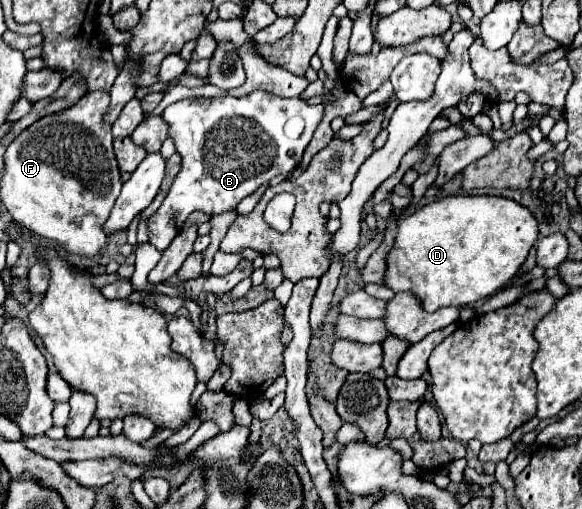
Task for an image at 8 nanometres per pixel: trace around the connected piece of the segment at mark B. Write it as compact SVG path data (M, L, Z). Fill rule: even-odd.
M256 89L244 97L212 97L212 99L182 99L168 105L162 113L162 119L168 123L168 137L176 145L176 153L180 153L182 167L162 201L160 209L148 219L148 239L158 249L164 251L178 235L190 213L202 211L206 215L218 215L234 209L244 197L254 193L260 185L268 183L276 175L290 173L302 159L306 145L312 139L314 129L318 127L324 115L324 105L308 105L306 101L292 97L284 99L272 95L268 91Z

